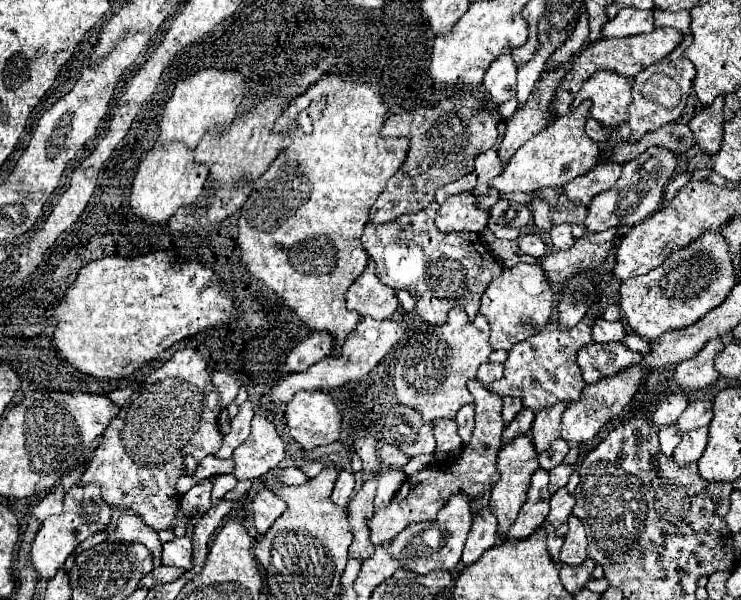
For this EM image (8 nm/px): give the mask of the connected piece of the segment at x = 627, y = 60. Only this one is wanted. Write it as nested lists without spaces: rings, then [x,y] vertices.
[[[654,29],[652,33],[634,35],[634,37],[626,37],[626,39],[598,39],[596,43],[588,45],[586,49],[582,49],[576,55],[576,59],[572,61],[572,69],[564,75],[564,79],[560,81],[560,87],[556,89],[556,97],[558,99],[570,99],[570,105],[572,105],[574,95],[576,95],[576,87],[580,87],[580,83],[586,77],[590,77],[592,73],[596,73],[598,69],[614,71],[618,75],[632,79],[642,69],[646,69],[648,65],[652,65],[652,63],[664,59],[668,53],[672,53],[672,49],[676,49],[680,45],[680,39],[682,39],[682,33],[676,29]]]

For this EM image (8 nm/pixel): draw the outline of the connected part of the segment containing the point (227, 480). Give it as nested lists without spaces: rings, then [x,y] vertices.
[[[217,475],[214,476],[214,489],[212,489],[212,503],[217,503],[224,497],[226,491],[236,487],[236,479],[234,475]]]

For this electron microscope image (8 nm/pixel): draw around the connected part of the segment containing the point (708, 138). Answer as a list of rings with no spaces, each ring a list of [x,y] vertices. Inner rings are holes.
[[[716,97],[714,103],[710,107],[706,107],[704,111],[700,111],[690,123],[688,127],[694,133],[696,145],[708,153],[708,155],[716,155],[722,143],[722,107],[724,107],[724,97]]]

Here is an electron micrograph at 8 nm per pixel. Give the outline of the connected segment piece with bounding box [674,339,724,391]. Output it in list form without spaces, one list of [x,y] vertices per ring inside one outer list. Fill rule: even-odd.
[[[712,339],[710,343],[706,343],[706,347],[692,359],[676,365],[674,381],[686,391],[702,391],[710,387],[720,377],[720,373],[714,369],[714,355],[722,347],[724,345],[720,339]]]

